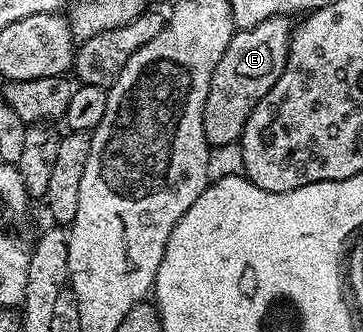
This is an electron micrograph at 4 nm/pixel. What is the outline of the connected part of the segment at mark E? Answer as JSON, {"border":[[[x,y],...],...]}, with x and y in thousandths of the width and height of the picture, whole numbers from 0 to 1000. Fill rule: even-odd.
{"border":[[[796,48],[741,51],[678,84],[689,87],[658,84],[647,96],[628,154],[606,166],[606,190],[595,190],[595,214],[584,214],[584,250],[562,310],[562,407],[581,440],[639,434],[664,416],[683,346],[694,346],[705,310],[738,286],[788,199],[804,96]]]}

